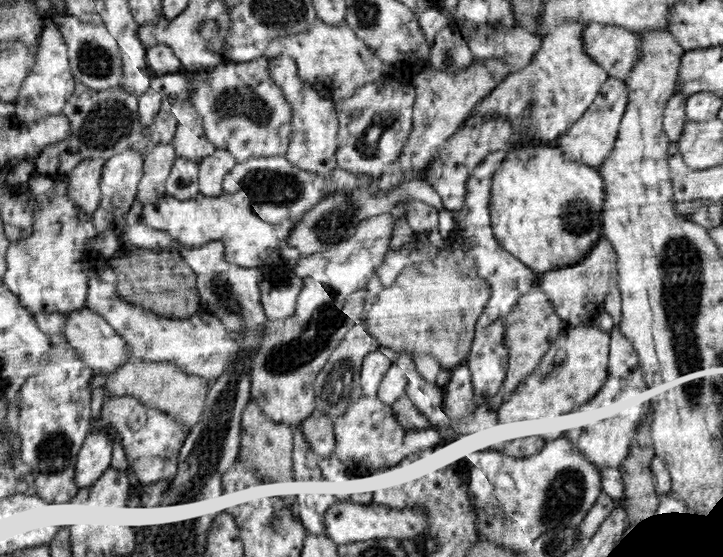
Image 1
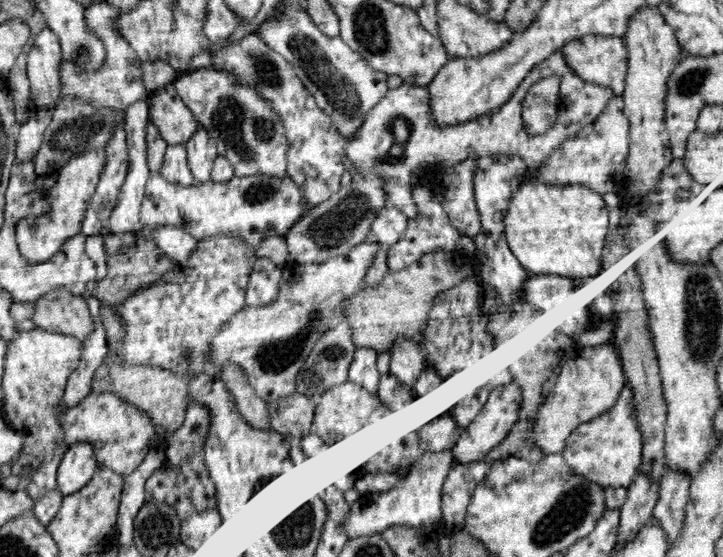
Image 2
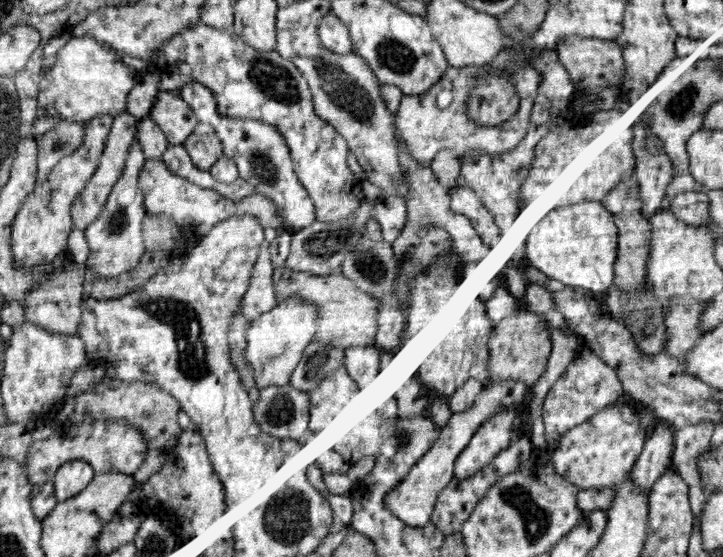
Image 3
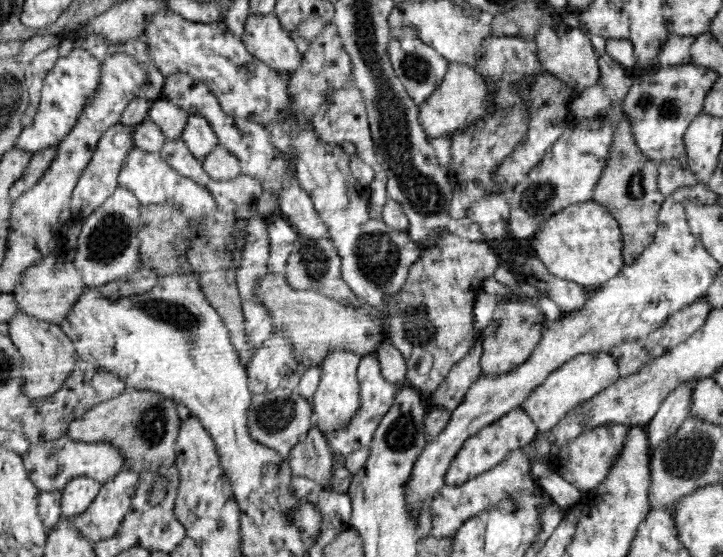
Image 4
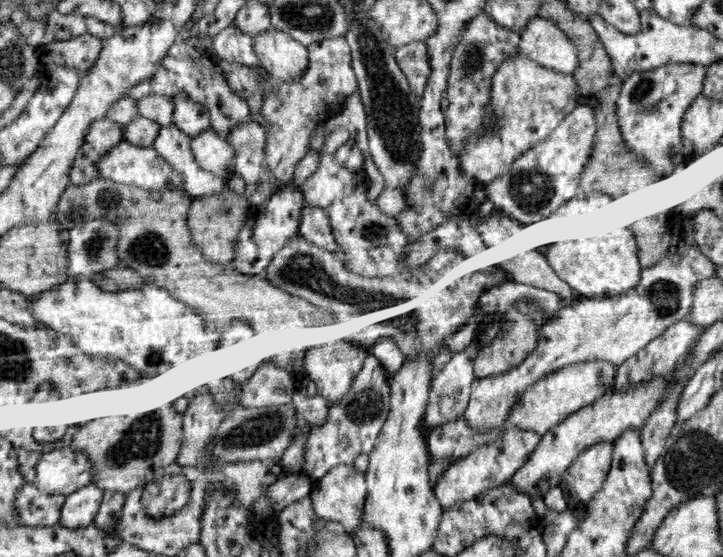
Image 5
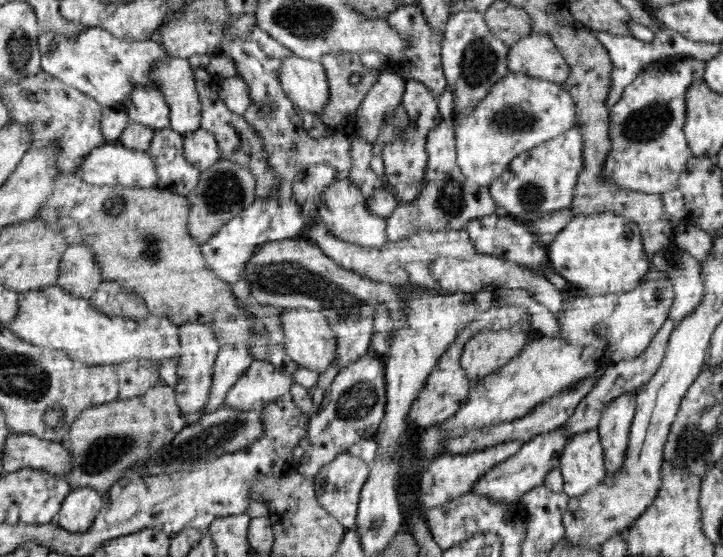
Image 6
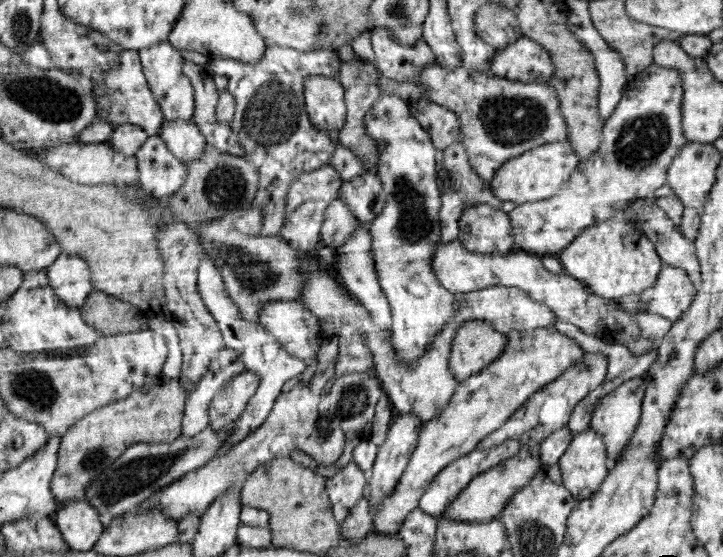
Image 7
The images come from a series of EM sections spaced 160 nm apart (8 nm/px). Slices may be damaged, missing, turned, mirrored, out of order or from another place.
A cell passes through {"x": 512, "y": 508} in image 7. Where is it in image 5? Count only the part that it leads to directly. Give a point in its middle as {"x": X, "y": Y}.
{"x": 557, "y": 526}

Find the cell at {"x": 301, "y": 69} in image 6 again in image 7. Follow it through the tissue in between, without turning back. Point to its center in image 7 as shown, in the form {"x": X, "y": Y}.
{"x": 326, "y": 104}

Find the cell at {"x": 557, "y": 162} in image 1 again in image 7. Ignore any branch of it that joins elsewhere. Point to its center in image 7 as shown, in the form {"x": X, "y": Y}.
{"x": 615, "y": 261}

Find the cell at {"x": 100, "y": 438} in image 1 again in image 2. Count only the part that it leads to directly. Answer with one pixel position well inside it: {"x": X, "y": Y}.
{"x": 80, "y": 465}

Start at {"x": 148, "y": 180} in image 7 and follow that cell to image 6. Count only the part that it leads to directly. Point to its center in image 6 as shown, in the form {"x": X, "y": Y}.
{"x": 178, "y": 175}

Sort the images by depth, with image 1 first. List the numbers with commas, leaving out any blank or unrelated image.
1, 2, 3, 4, 5, 6, 7

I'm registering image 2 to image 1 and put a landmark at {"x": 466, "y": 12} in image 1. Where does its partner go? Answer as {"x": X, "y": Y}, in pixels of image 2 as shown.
{"x": 464, "y": 20}

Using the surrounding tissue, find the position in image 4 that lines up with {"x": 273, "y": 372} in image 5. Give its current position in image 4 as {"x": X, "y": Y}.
{"x": 269, "y": 362}

